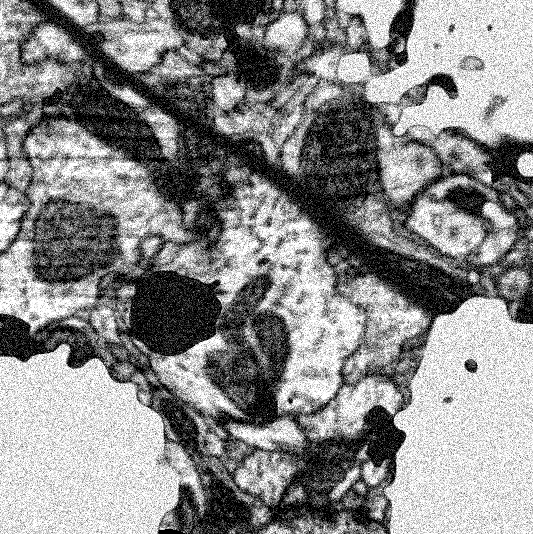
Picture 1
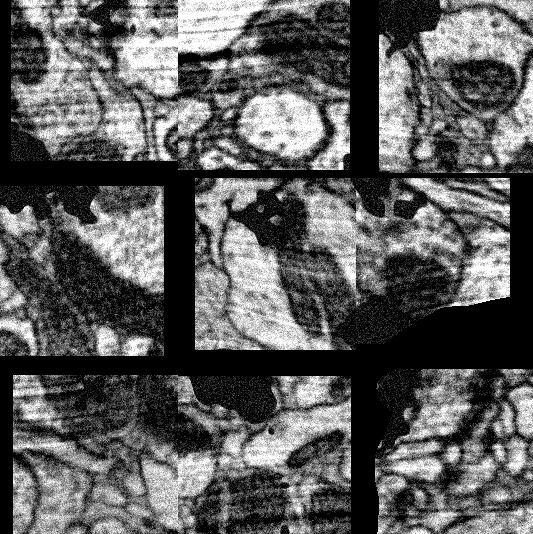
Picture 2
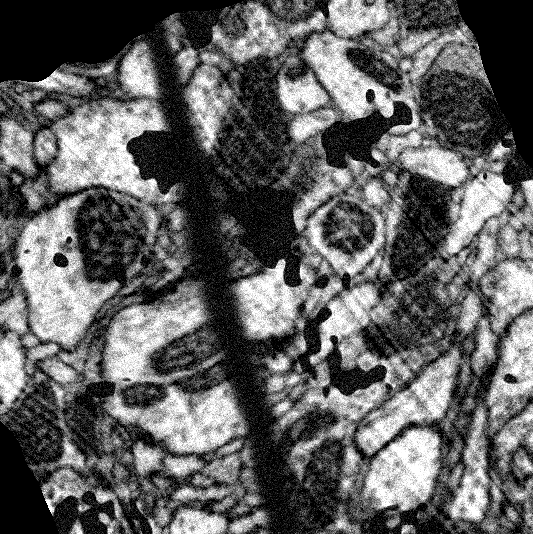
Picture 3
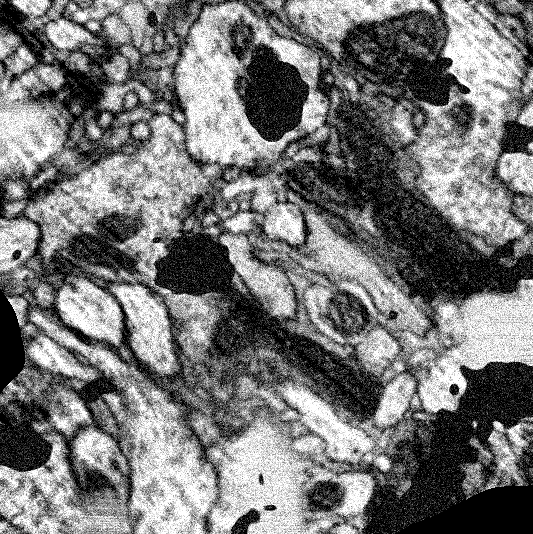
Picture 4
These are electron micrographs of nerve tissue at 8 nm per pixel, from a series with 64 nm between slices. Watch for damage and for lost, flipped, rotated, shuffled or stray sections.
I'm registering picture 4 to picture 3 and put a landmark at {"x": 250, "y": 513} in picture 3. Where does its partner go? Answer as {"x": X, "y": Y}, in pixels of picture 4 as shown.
{"x": 102, "y": 111}

